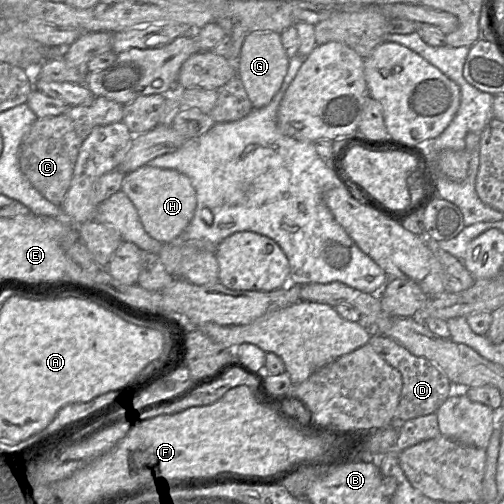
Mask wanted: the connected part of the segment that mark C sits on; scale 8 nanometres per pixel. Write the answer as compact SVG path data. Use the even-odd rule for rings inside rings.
M94 97L86 105L70 106L64 113L57 116L38 118L31 126L29 132L24 136L19 147L19 165L21 171L34 188L46 199L55 205L61 205L70 186L79 149L84 140L94 127L120 122L122 119L123 105L105 97Z

